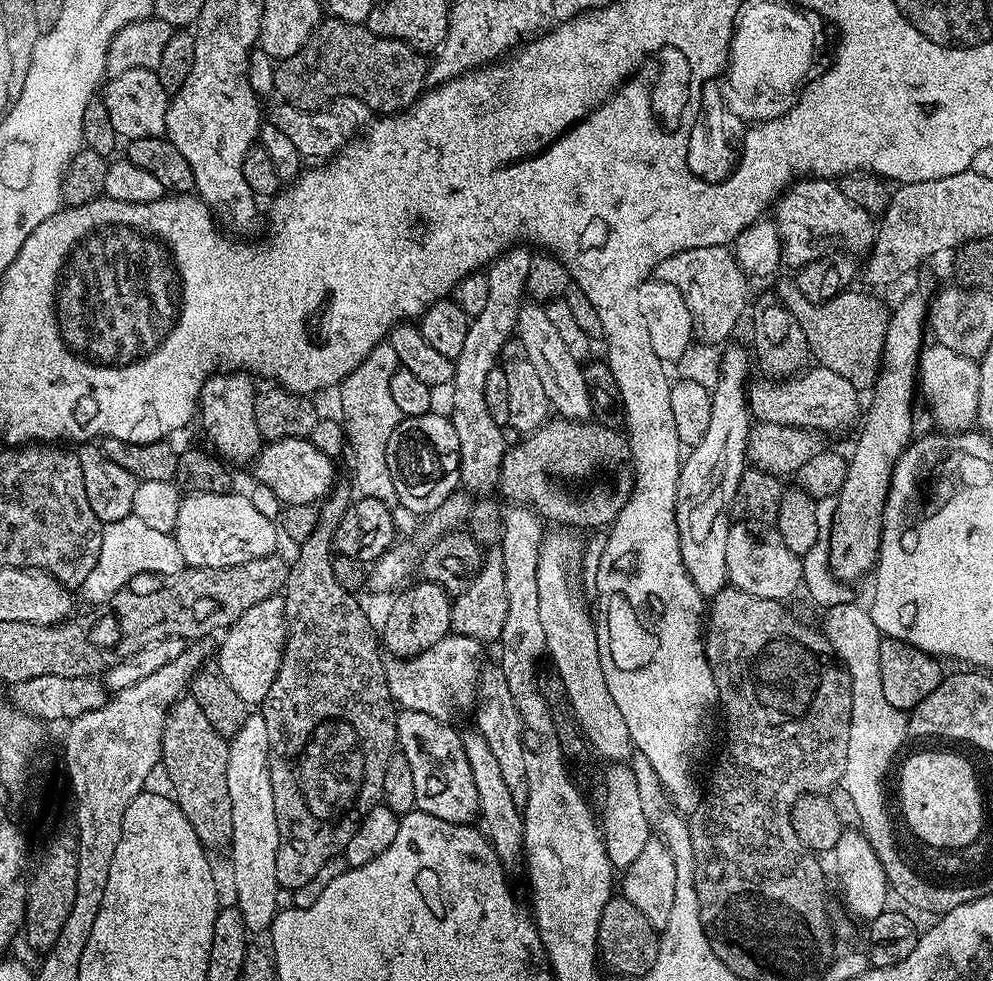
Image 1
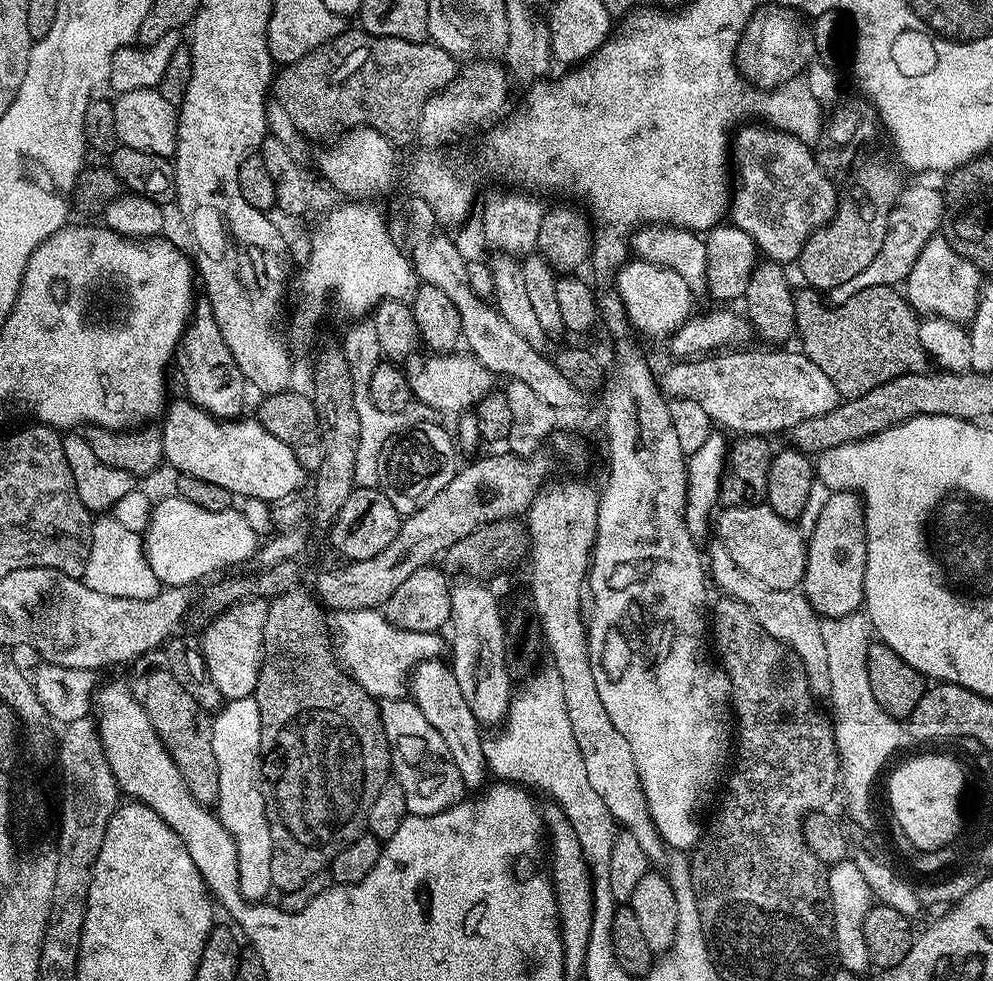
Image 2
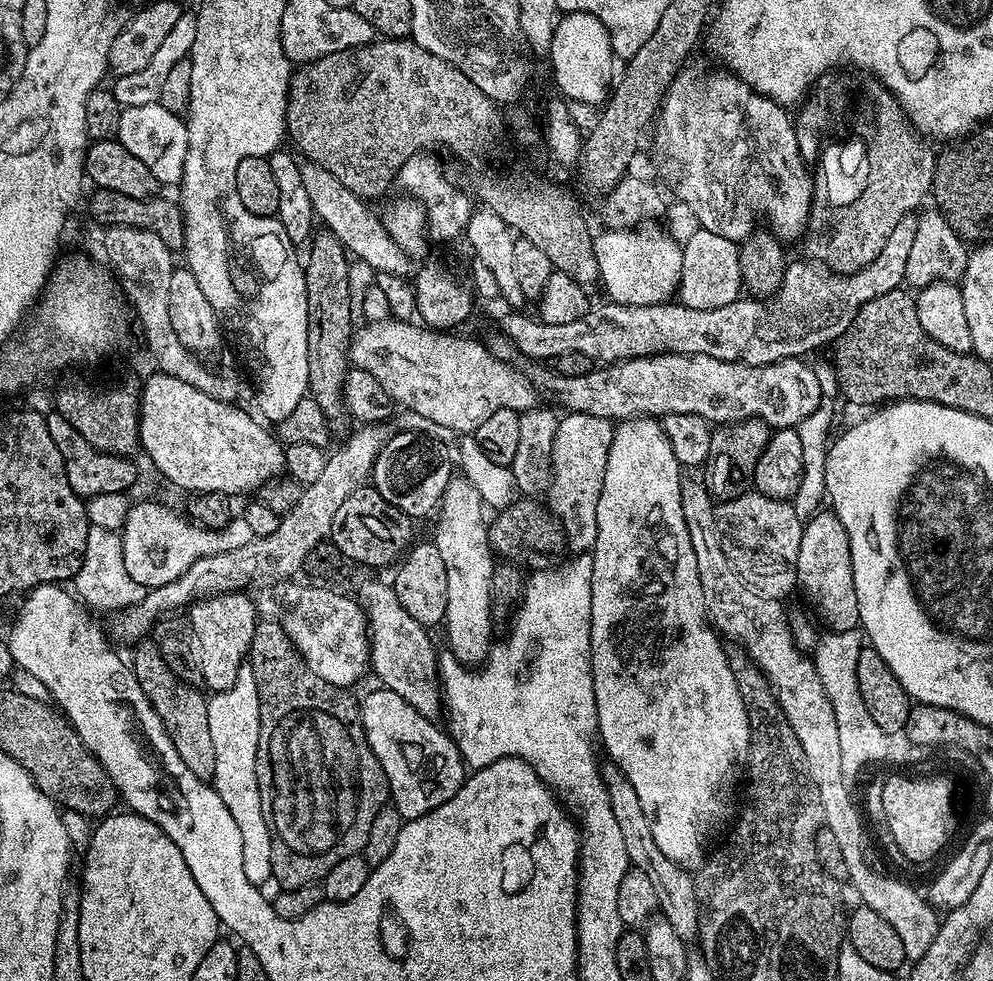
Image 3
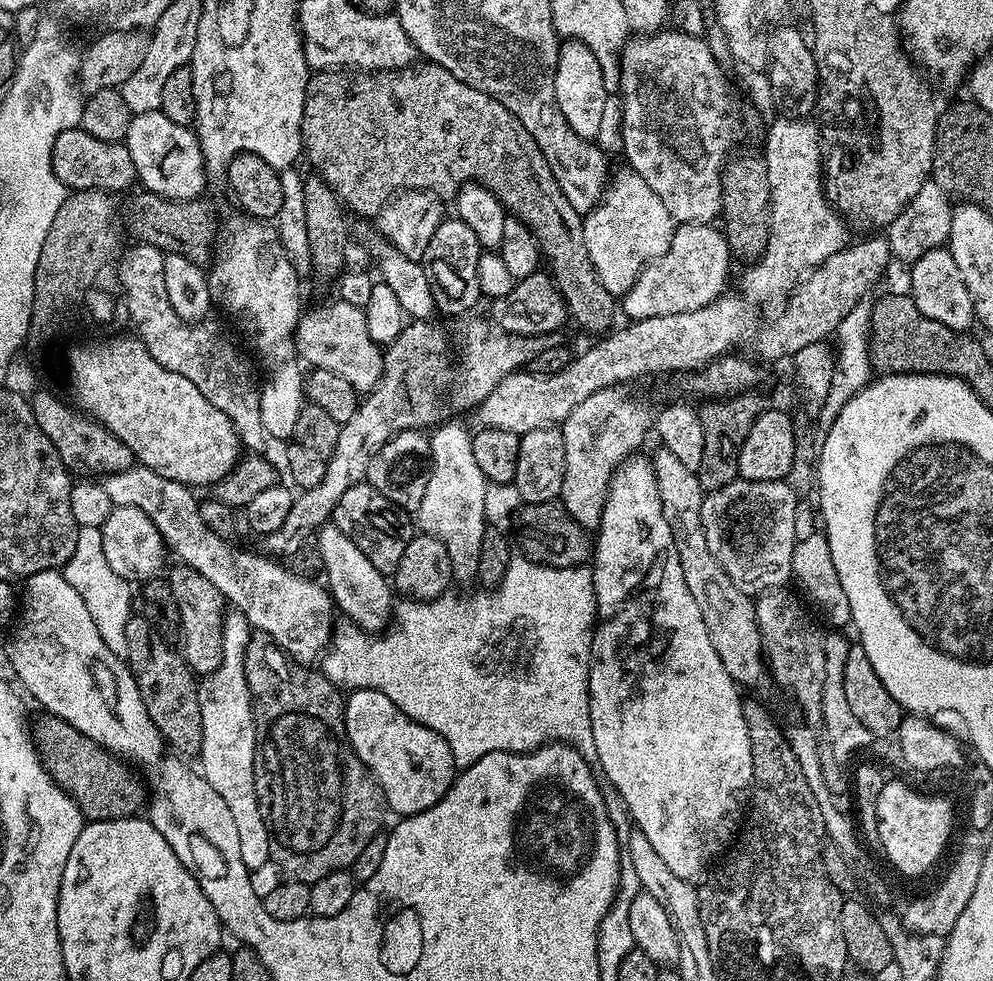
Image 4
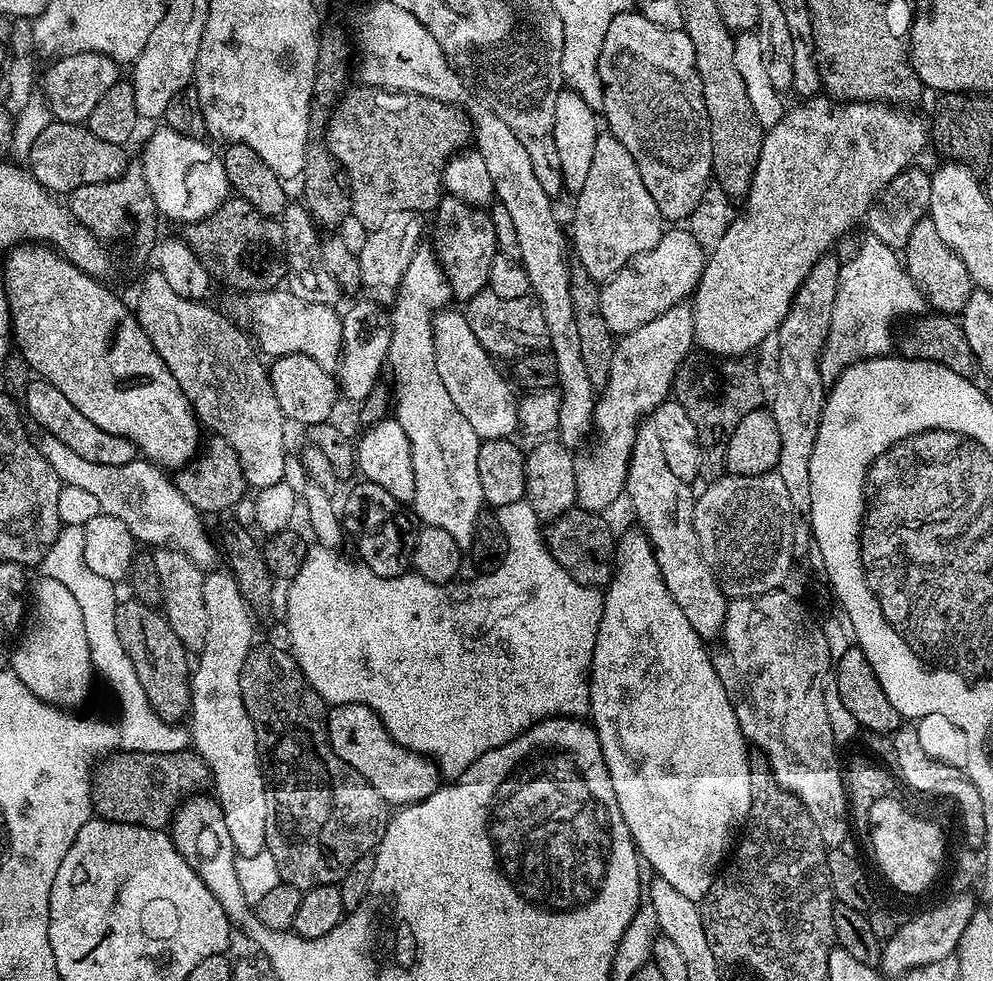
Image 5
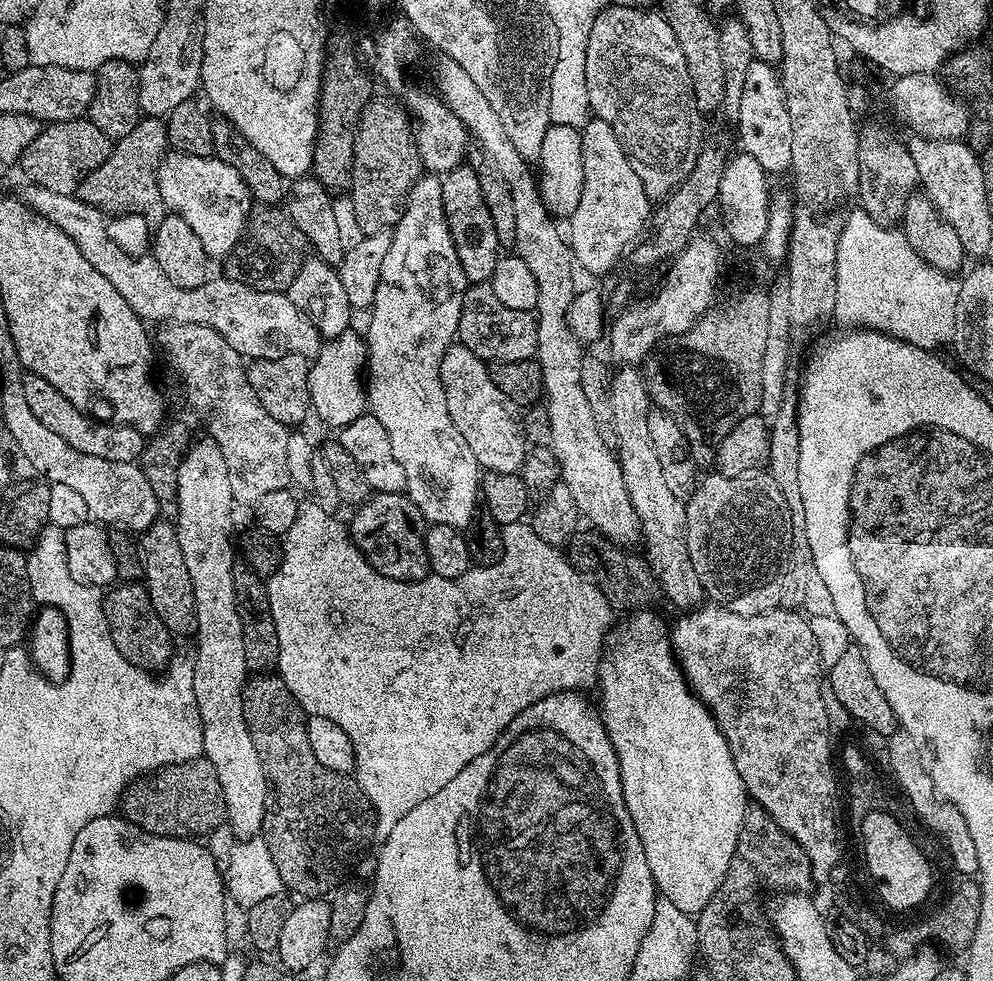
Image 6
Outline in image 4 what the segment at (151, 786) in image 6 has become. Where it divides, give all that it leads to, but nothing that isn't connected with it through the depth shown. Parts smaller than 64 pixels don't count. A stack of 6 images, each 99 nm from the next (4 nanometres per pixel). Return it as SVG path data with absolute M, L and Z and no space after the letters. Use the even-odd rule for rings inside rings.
M40 714L36 724L34 720L34 743L36 751L40 754L40 763L52 776L53 782L65 792L78 806L78 810L84 815L85 821L93 820L127 820L135 817L136 812L145 807L146 785L137 769L123 761L112 752L107 752L98 742L86 738L70 722L66 722L57 716Z

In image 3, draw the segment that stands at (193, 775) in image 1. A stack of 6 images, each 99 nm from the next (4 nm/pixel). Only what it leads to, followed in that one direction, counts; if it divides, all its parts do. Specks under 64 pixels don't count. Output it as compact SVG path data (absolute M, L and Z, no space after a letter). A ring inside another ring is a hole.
M141 639L135 648L136 653L132 660L130 656L132 673L138 678L138 686L142 686L142 694L146 694L158 718L162 718L166 734L170 734L170 742L174 742L174 750L178 750L178 758L182 758L186 767L193 774L198 774L200 780L211 781L214 774L214 741L210 738L210 718L205 693L199 687L191 688L193 685L181 680L180 673L166 666L166 658L162 658L162 650L158 650L155 639Z

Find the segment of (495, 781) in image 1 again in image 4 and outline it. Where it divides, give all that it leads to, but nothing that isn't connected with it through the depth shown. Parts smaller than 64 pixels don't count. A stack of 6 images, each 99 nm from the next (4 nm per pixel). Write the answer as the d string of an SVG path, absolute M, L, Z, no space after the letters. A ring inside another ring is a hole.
M329 522L316 534L316 545L322 554L323 573L326 574L326 586L335 607L347 615L351 623L358 625L369 634L381 633L391 621L394 614L396 598L393 598L393 587L385 573L378 570L354 542Z

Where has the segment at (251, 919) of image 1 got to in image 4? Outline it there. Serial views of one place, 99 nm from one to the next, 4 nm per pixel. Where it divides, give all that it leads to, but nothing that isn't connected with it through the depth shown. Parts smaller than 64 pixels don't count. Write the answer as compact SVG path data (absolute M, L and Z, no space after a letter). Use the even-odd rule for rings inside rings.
M232 610L224 617L222 630L222 662L209 676L199 681L202 710L202 746L199 767L210 786L218 790L238 830L238 851L249 870L269 863L272 854L272 834L262 818L258 794L254 786L254 758L256 757L256 723L252 717L252 699L246 682L244 655L253 627L241 612Z

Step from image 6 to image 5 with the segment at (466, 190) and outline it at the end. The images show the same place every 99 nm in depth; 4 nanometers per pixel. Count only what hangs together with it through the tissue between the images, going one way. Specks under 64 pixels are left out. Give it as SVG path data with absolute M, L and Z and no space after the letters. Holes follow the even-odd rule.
M445 195L434 209L436 229L432 232L431 247L440 260L448 279L448 290L460 302L474 298L474 294L488 288L490 266L498 254L494 222L483 207L467 204L457 196Z

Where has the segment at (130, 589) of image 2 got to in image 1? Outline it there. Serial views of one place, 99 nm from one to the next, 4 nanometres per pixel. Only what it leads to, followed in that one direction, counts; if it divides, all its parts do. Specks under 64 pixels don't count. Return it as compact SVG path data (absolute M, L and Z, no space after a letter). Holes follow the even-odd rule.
M127 516L104 525L102 550L98 554L98 562L94 562L94 570L90 570L90 578L86 578L82 595L92 604L103 605L121 590L127 589L131 585L128 583L143 572L161 572L164 578L171 578L181 568L180 547L169 533L153 530L151 526L146 526L146 522L142 522L142 518Z

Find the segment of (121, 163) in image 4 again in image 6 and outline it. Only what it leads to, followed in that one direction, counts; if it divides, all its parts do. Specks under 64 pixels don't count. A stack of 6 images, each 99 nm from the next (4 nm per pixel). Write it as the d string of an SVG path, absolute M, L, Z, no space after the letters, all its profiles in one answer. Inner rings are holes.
M90 119L57 120L41 127L38 138L34 138L34 142L30 142L30 146L26 146L20 155L18 168L29 176L27 179L31 183L54 190L54 194L71 196L86 174L98 170L98 166L110 158L113 143Z

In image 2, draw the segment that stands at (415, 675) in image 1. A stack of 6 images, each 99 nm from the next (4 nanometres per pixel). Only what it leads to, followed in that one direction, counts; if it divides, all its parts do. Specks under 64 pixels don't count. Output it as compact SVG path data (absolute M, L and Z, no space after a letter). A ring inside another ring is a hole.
M363 608L362 610L350 610L349 612L336 612L334 618L336 618L336 632L334 636L334 655L341 668L348 673L352 679L358 682L358 686L362 686L366 689L371 696L375 696L380 700L398 700L405 695L406 685L409 683L409 675L412 672L413 668L419 662L423 660L434 660L440 657L443 657L446 652L446 640L440 632L403 632L400 628L395 628L395 626L384 617L383 611L374 609L374 608Z

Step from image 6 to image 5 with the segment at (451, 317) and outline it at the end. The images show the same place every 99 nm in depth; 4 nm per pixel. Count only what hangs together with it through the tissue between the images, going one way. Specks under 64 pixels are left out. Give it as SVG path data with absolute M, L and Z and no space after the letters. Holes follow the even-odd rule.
M420 246L413 254L400 287L395 289L396 305L390 308L390 346L387 367L396 383L394 418L410 438L414 462L414 512L429 528L446 530L462 550L471 549L474 526L485 507L482 482L478 482L480 437L458 412L449 391L438 376L435 362L432 320L434 313L450 300L448 279L435 251Z

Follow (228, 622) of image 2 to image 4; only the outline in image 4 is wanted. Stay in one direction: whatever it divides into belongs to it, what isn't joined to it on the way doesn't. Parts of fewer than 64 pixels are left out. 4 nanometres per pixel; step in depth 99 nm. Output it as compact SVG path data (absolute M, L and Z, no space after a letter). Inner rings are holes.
M177 563L175 567L167 569L169 572L166 572L166 579L174 594L174 602L178 602L178 614L180 615L178 636L184 639L182 655L193 673L203 678L209 676L222 662L222 646L224 645L222 630L226 615L226 601L218 590L218 586L214 586L214 582L206 582L202 574L198 574L182 563Z

